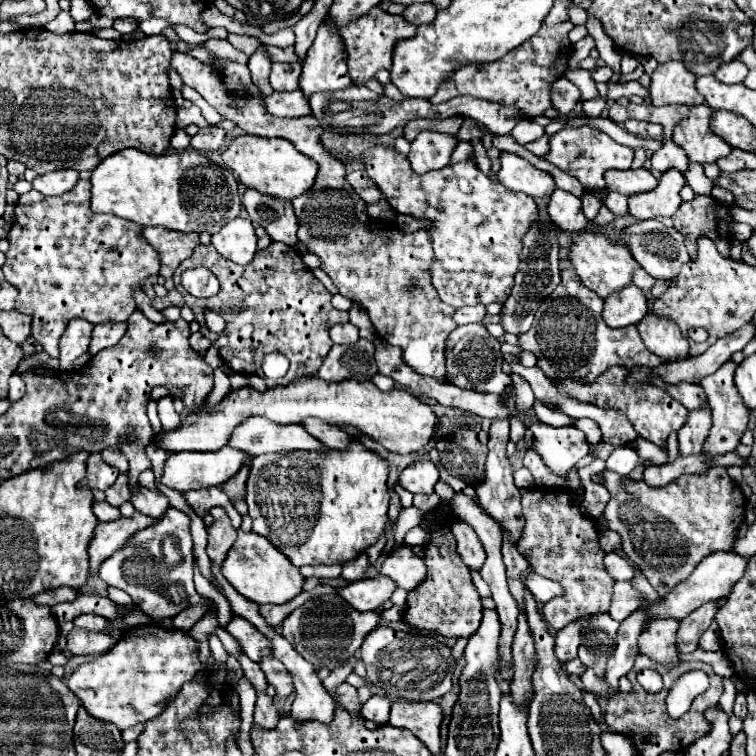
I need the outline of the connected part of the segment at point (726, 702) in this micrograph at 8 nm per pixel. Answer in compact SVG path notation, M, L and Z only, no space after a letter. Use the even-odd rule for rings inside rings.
M723 678L724 692L719 700L719 704L723 707L725 713L730 718L733 715L733 705L736 696L736 691L733 683L729 678Z

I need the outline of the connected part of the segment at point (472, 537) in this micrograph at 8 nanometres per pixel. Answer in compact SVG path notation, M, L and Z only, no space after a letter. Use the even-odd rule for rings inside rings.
M453 519L449 523L449 529L451 533L455 535L455 541L457 541L457 553L461 555L463 563L467 567L473 567L473 569L479 569L481 563L485 561L485 551L483 551L483 545L477 537L477 533L473 531L473 527L469 527L465 521L461 519Z

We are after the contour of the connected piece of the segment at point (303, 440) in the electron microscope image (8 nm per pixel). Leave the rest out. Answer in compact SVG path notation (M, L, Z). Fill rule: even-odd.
M249 417L231 435L231 447L249 455L287 453L295 449L323 451L323 443L305 431L303 425L279 425L269 419Z

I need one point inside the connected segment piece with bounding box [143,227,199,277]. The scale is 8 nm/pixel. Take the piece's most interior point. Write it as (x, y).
(173, 247)

